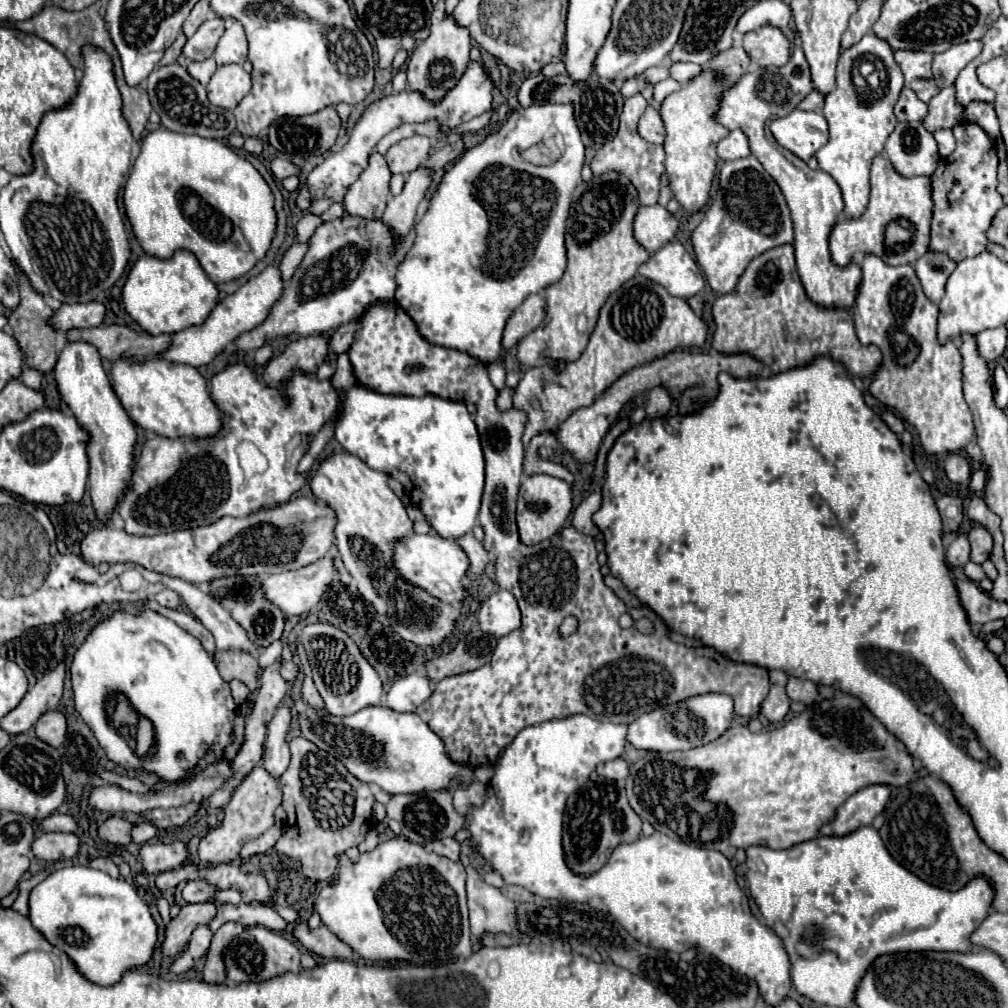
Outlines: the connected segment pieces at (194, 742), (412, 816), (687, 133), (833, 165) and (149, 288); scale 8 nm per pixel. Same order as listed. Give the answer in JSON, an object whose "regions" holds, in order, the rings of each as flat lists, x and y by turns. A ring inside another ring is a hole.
{"regions":[[[122,611,96,625,86,637,84,645,76,651,70,665,70,675,76,711,92,729,106,757,126,771,136,769,154,773,158,777,158,783,186,783,200,769,204,769,204,765,220,761,224,757,224,749,234,741,234,719,238,717,240,709,232,699,230,685,220,677,214,659,206,653,196,637,154,611],[122,703,126,703,126,707,132,705,138,715,150,719,154,725,156,743,154,749,144,757,138,757,125,737,108,725,108,721,112,721,112,709,122,707]],[[434,791,434,793,420,793,420,795,392,795,386,805,386,813,390,819,396,819,402,827,402,835,418,845,426,845,428,841,454,837,458,831,466,829,466,819,456,813,452,807,452,793,450,791]],[[732,45,732,49,724,53,716,53,708,65,702,67,700,75,690,79,678,91,670,93,660,105,660,117,666,127,664,151,666,151,666,173,670,175,670,187,678,203,686,211,700,211,710,193,710,185,716,171,716,145,730,131,716,121,716,113,720,109,720,99,724,91,728,91,736,81,748,71,750,57,740,45]],[[874,33,864,35,856,45,840,53,838,71,836,71,836,89,826,95,826,103,824,103,824,117,830,127,830,139,816,153,816,159,820,169,830,173,834,181,840,185,846,203,844,211,848,217,860,217,868,205,870,163,874,155,884,151,884,143,896,125,896,117,892,109,894,103,898,101,902,87,904,87,904,75,894,61,892,47,888,45,888,41,880,41,880,37,876,37],[860,53,876,53,876,57,880,57,884,65,888,65,888,93,884,93,884,101,876,101,876,105,860,105,860,101,856,101,856,89,852,89,852,61,856,61]],[[176,251,174,257,166,261,150,255,140,257,130,269,122,289,122,301,128,315,146,333,178,333,180,329,188,329,188,325,200,325,200,321,208,317,212,305,218,301,218,289,190,251]]]}

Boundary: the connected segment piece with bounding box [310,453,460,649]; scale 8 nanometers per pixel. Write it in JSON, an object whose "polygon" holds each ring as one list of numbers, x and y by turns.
{"polygon":[[340,453,318,465,310,477,310,485,314,495,336,511,338,553,344,567,352,565,352,577,358,581,358,591,364,601,374,607,376,621,422,649,436,647,452,637,460,621,460,609,432,597,416,585,408,585,392,565,392,545,412,535,414,525,406,513,406,503,388,487,388,475,370,469,350,453]]}

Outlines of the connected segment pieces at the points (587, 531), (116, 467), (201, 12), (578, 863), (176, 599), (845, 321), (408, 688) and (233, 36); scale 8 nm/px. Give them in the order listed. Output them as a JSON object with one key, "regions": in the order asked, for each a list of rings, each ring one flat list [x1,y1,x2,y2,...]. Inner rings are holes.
{"regions":[[[590,493,572,513,572,527,584,535,598,535,598,527,592,523,592,513,600,507,600,493]],[[84,341,66,343,54,371,64,401,76,415,78,423,92,435,88,441,90,497,96,511,96,519,106,523,114,517,116,507,120,505,124,493,128,493,132,483,134,447,136,447,134,423,128,417,126,409,120,405,120,399,116,397,112,383,108,381,108,375,102,369,102,361,94,345]],[[198,1,192,9,192,13,188,15,188,19,184,21,184,35,192,37,192,33,212,15,212,7,208,5,208,1]],[[598,777,594,783,584,785,580,791,572,793,566,803,564,813,564,857,568,869,580,877,596,873,612,855,612,849,622,843,632,843,642,837,642,821,628,805,624,793,624,781,610,781]],[[164,589,164,591,160,591,160,593,156,595,156,601,158,601,160,605,164,605,164,607,176,609,176,607,180,605,180,595,178,595,176,591,172,591,172,589]],[[790,243,778,245,774,249,764,251,762,255,754,257,746,267,744,275,740,277,736,291,730,295,720,295,712,307,716,331,712,339,712,347,720,353,740,353,746,351,760,359,764,365,772,367,774,373,786,371,792,367,800,367,810,363,816,355,830,355,832,359,842,361,852,375,872,375,880,365,882,353,876,345,862,345,856,337,854,319,848,309,836,307,822,307,810,301,804,291,804,285,798,277,796,263,794,263,794,247]],[[412,673,408,677,398,679,388,695,386,695,386,705,394,711,414,711,418,705,428,701,432,695,432,681,428,681,426,675,422,673]],[[232,17,226,19,226,31,218,41,214,59,218,65,226,65,226,63,242,65,248,59,248,41,240,21,232,21]]]}

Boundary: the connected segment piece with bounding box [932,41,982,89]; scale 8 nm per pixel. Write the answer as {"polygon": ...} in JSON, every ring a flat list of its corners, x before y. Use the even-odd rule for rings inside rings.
{"polygon":[[966,41,960,45,952,45,944,53,934,55,932,73,936,77,936,83,940,89,952,85,958,77,958,73,966,67,968,61,972,61,976,55,980,55,982,41]]}

